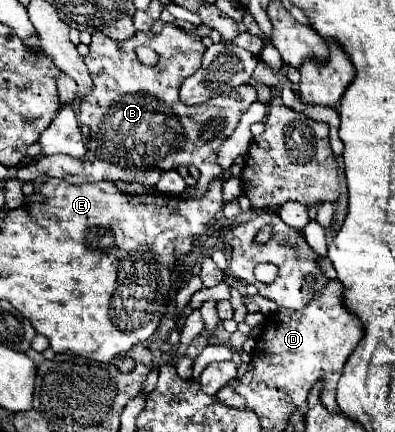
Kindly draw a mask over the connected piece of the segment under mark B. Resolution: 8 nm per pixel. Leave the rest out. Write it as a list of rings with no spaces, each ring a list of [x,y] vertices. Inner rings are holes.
[[[163,25],[163,31],[159,35],[153,35],[151,31],[137,31],[135,37],[117,43],[111,37],[103,33],[93,33],[89,43],[89,55],[85,57],[85,65],[89,67],[91,79],[93,79],[93,91],[79,103],[79,123],[89,125],[89,147],[85,161],[65,157],[65,155],[53,155],[53,157],[41,157],[37,161],[37,167],[47,173],[49,177],[65,177],[65,181],[73,185],[83,185],[89,181],[127,181],[127,183],[141,183],[155,187],[159,181],[159,173],[177,169],[179,165],[195,165],[201,171],[201,177],[197,181],[195,189],[187,189],[183,197],[195,197],[207,191],[207,185],[219,175],[217,165],[217,149],[221,143],[235,131],[237,123],[241,121],[241,115],[249,109],[249,105],[257,99],[257,91],[251,83],[245,83],[231,93],[225,93],[221,97],[213,97],[201,105],[183,105],[179,101],[179,87],[181,83],[191,77],[201,63],[201,57],[205,53],[205,47],[201,39],[195,33],[185,33],[173,25]],[[147,45],[155,49],[159,55],[159,63],[153,67],[141,65],[135,57],[135,47]]]

